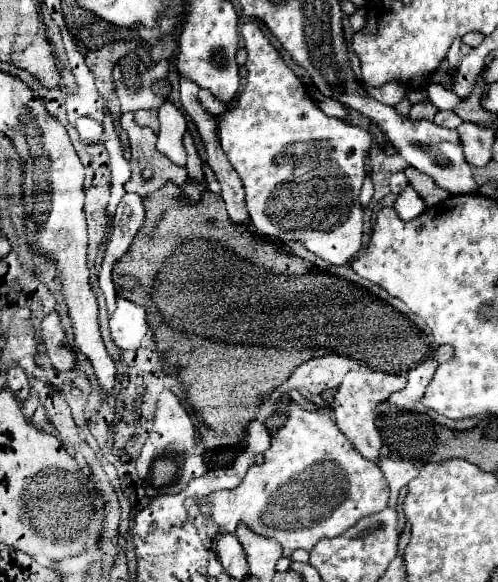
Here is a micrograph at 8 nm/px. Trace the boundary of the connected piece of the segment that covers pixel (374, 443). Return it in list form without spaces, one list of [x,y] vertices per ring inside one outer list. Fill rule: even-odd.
[[[351,371],[345,375],[343,385],[337,389],[335,393],[335,401],[333,401],[333,411],[339,423],[339,429],[349,437],[349,441],[359,449],[359,453],[363,453],[363,457],[367,457],[373,463],[379,463],[381,459],[381,437],[379,431],[375,427],[375,419],[377,419],[377,405],[379,399],[389,397],[395,391],[401,391],[407,385],[407,377],[405,375],[391,375],[391,373],[383,373],[383,371]]]

